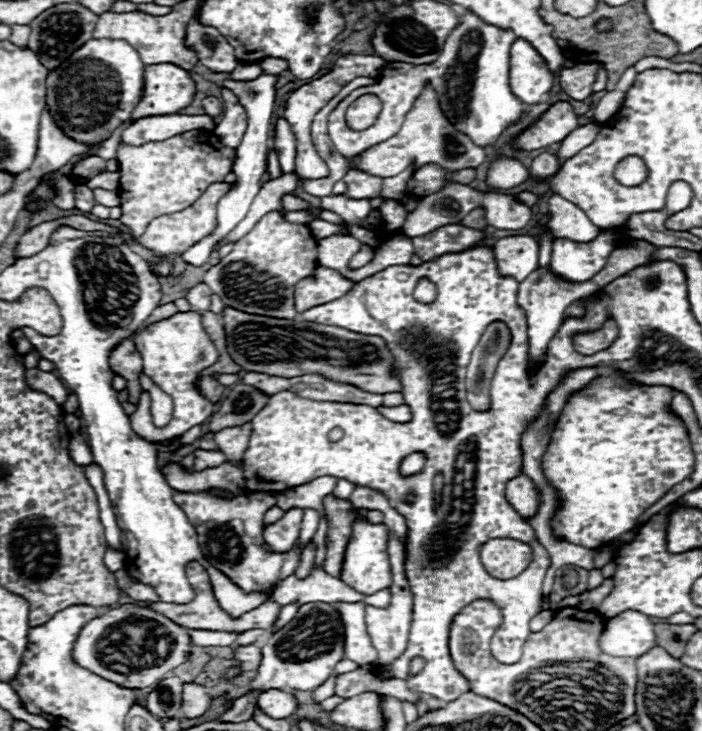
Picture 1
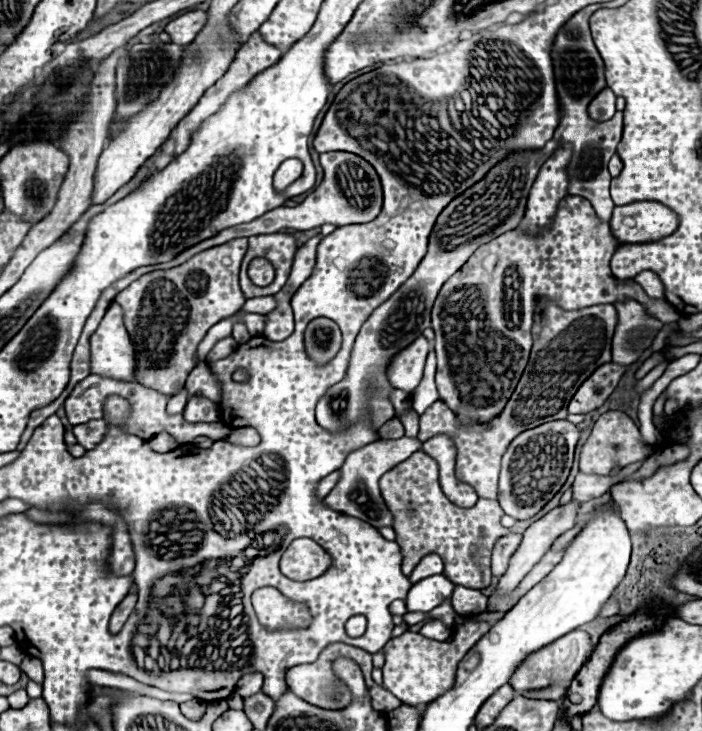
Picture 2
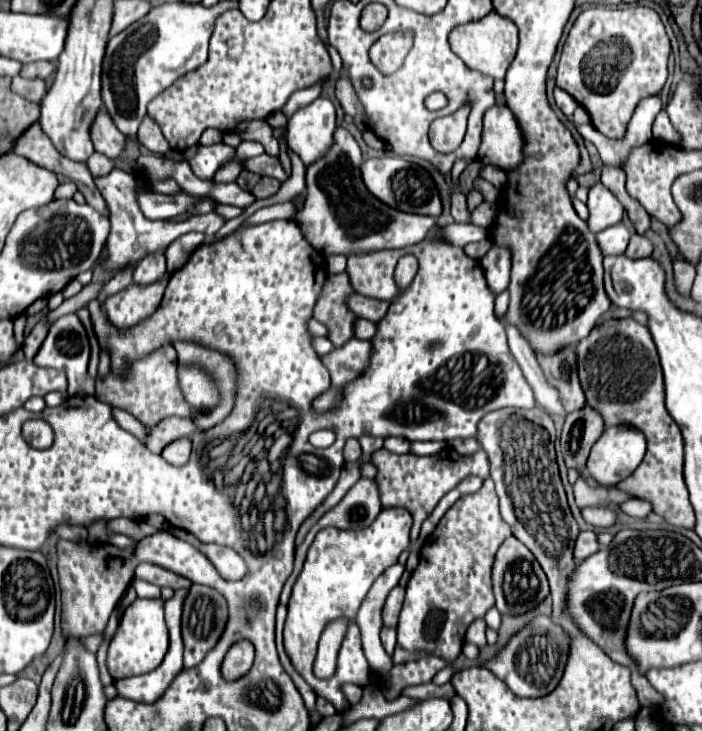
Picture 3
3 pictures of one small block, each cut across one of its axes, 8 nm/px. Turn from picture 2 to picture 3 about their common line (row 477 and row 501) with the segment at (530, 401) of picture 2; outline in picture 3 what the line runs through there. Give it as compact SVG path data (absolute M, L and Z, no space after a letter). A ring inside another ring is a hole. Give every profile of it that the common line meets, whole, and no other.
M486 478L482 488L474 494L462 496L438 522L434 534L430 534L420 550L420 564L412 572L412 578L406 586L406 600L398 620L398 646L394 650L394 664L402 664L422 654L438 654L442 658L456 658L460 652L460 642L466 634L466 628L474 620L482 620L486 610L494 606L490 570L498 546L510 536L510 526L502 520L498 510L498 496L494 490L492 478Z

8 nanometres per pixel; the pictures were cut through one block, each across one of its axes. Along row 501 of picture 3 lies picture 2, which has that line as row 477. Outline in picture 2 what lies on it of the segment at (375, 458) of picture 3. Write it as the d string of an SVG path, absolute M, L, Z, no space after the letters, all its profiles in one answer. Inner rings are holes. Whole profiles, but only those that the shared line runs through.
M418 450L408 460L392 468L380 478L380 494L394 518L396 542L400 544L406 560L402 574L410 576L418 560L428 554L438 554L446 566L446 578L458 586L482 590L490 586L490 556L498 538L508 536L510 530L500 526L500 508L496 500L480 498L474 508L458 508L446 500L438 484L438 462L426 452Z

